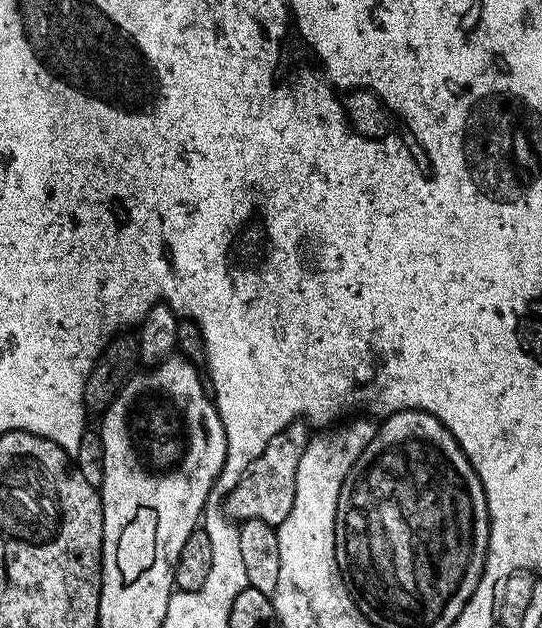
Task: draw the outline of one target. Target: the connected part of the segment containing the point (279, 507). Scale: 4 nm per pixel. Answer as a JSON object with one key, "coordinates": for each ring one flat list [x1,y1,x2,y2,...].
{"coordinates":[[295,420,268,440,264,452,260,452,257,460,242,474,236,488,226,494,224,507,231,520,244,523,259,518,275,528,288,520,288,512,292,512,292,496,296,496,296,464,300,464,300,456,304,456,306,443,312,437,306,426,305,421]]}

